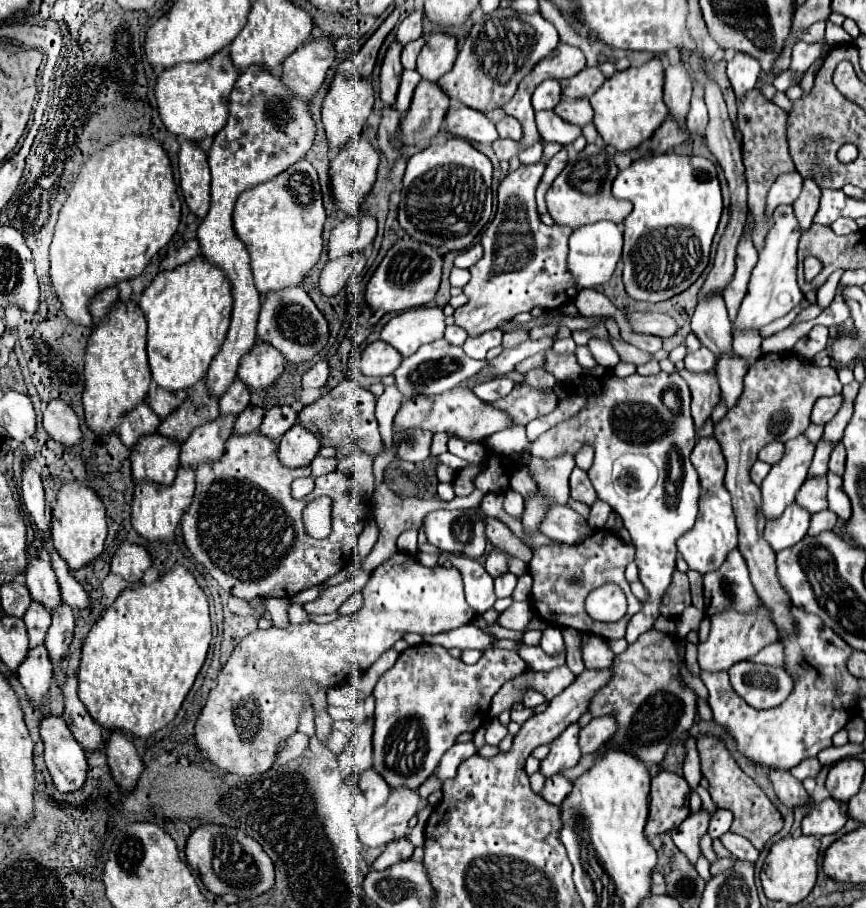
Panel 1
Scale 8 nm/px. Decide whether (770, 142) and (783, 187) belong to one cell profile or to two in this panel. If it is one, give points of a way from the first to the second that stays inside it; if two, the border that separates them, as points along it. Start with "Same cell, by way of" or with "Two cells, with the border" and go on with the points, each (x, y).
Two cells, with the border (771, 217), (766, 216), (765, 213), (769, 189), (781, 173), (792, 171), (795, 168)

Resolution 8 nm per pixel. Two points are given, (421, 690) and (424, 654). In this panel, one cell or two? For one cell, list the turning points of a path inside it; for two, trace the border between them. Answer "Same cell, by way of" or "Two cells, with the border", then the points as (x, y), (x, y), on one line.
Same cell, by way of (422, 683)

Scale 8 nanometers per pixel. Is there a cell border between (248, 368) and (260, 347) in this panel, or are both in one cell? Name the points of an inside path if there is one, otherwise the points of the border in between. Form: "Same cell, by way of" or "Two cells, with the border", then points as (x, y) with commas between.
Same cell, by way of (252, 358)

